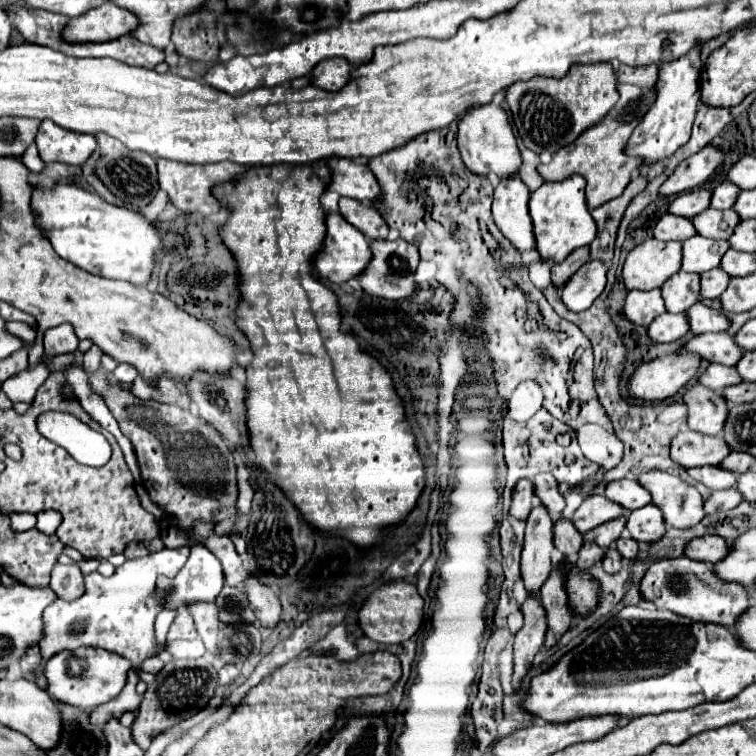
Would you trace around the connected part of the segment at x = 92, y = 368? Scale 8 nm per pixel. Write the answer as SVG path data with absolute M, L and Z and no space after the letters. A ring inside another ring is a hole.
M95 345L85 353L85 371L95 373L101 367L101 349Z

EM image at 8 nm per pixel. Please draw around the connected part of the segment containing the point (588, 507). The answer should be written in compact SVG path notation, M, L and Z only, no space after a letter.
M591 495L587 497L581 507L573 515L573 525L577 527L579 533L587 533L607 521L613 521L617 517L627 515L627 509L609 501L603 495Z

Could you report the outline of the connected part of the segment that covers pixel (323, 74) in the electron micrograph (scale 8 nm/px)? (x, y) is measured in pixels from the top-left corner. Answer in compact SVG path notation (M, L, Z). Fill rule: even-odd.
M343 57L325 59L313 69L311 83L325 91L343 89L351 81L351 71L353 71L353 67Z

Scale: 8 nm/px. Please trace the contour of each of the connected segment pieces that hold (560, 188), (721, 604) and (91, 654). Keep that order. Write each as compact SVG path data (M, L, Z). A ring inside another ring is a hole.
M569 175L563 181L545 181L529 199L529 215L533 219L533 233L537 251L551 261L563 261L573 249L589 245L595 239L597 227L587 209L585 179L581 175Z
M689 557L653 563L641 581L641 595L645 601L655 603L657 609L667 609L693 621L719 623L725 627L731 627L749 609L749 593L743 585L721 581L713 571L713 563L695 561Z
M81 647L75 651L61 651L57 653L57 657L51 657L45 665L45 677L47 677L45 691L55 701L81 707L87 711L115 699L125 687L129 669L131 669L131 663L125 657L105 649Z

